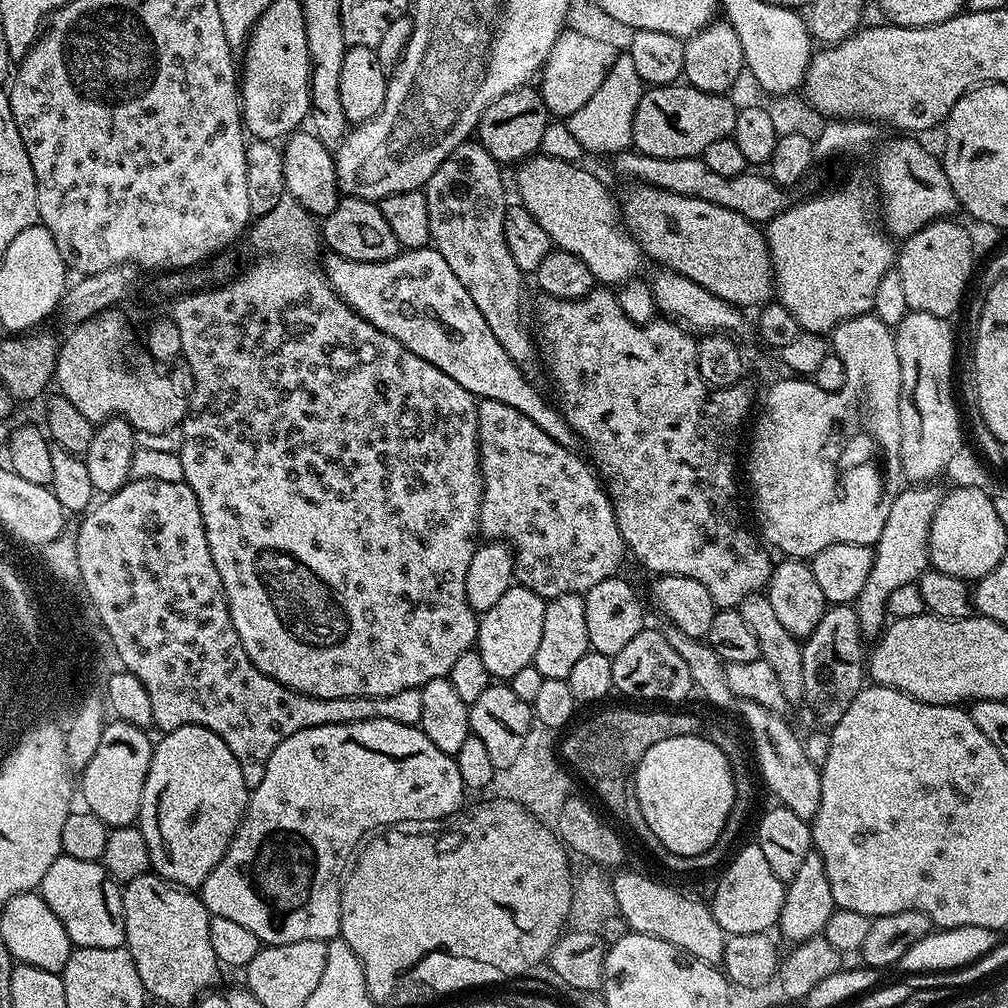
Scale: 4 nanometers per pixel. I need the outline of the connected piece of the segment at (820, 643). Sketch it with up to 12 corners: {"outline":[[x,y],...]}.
{"outline":[[852,604],[831,605],[802,644],[803,703],[839,722],[866,684]]}

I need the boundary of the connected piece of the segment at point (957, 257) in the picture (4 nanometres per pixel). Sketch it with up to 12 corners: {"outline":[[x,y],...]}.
{"outline":[[941,218],[894,264],[913,312],[945,318],[972,276],[972,236]]}

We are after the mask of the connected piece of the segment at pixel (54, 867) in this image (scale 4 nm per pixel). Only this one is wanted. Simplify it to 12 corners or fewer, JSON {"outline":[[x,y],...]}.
{"outline":[[60,855],[39,894],[78,948],[123,948],[121,885]]}

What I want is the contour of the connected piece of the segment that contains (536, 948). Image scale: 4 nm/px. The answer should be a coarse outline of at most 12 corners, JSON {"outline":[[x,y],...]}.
{"outline":[[518,802],[373,835],[339,939],[370,998],[444,945],[517,978],[574,873]]}

